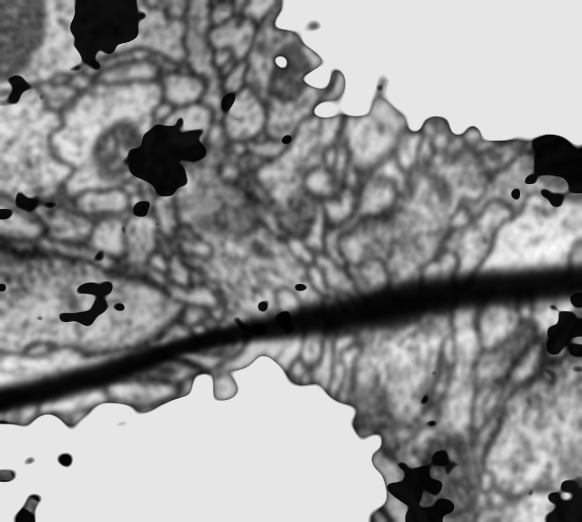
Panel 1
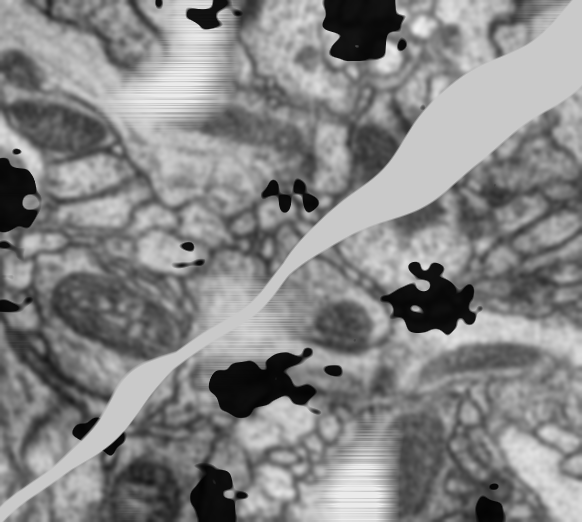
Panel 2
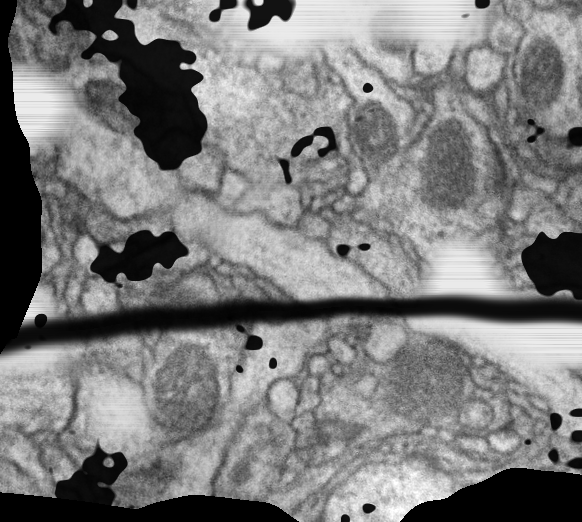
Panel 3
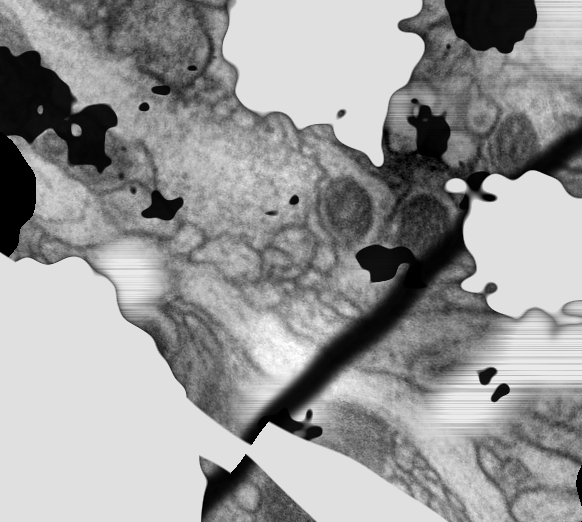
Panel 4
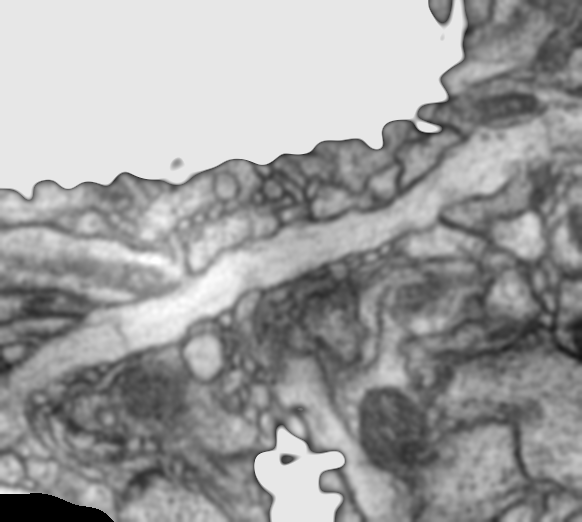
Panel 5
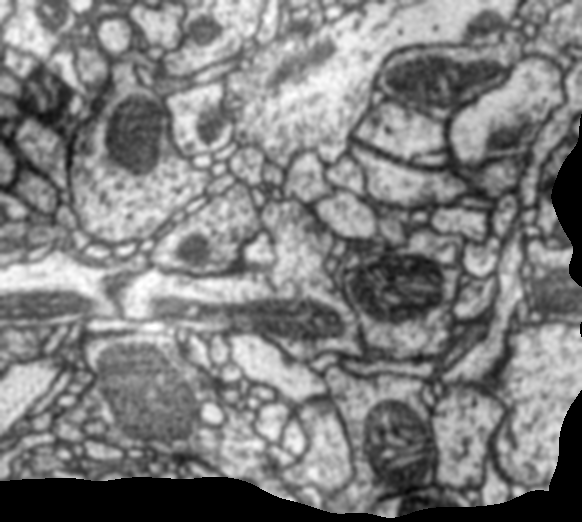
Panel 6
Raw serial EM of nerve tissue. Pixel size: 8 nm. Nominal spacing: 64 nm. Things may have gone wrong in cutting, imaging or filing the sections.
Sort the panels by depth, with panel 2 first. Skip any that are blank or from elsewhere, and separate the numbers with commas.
2, 6, 4, 3, 5, 1

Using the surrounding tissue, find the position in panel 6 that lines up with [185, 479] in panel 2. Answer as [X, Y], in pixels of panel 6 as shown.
[360, 426]

